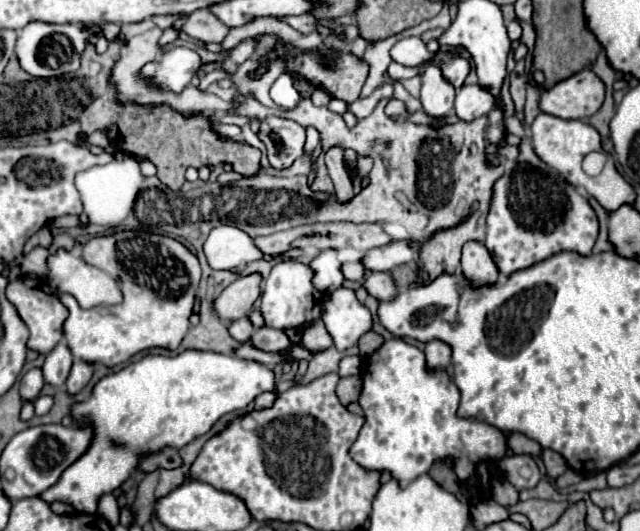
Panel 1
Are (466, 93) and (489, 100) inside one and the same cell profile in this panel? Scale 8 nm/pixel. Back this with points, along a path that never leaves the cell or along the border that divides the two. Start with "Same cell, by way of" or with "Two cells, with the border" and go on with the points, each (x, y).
Same cell, by way of (477, 101)

